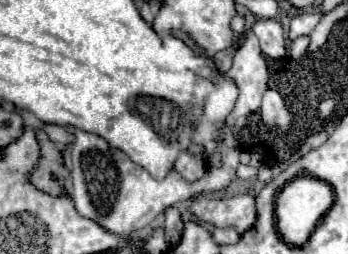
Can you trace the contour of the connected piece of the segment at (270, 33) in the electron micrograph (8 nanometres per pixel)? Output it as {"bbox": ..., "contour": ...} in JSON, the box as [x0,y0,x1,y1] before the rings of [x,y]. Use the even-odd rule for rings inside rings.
{"bbox":[251,19,286,59],"contour":[[[260,19],[258,25],[251,28],[251,32],[260,39],[262,51],[268,57],[280,59],[280,57],[286,55],[286,39],[284,39],[284,31],[282,31],[278,21],[274,21],[274,19]]]}

